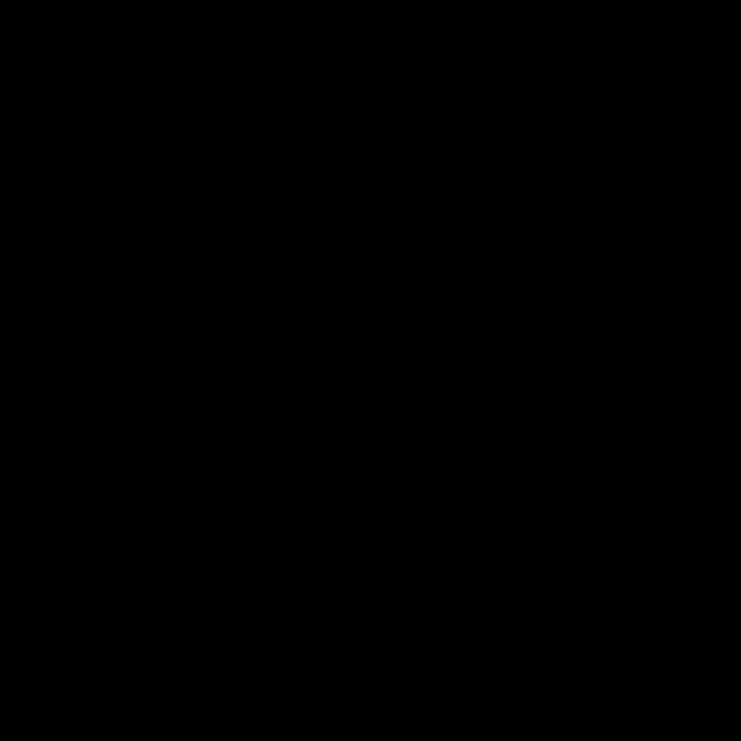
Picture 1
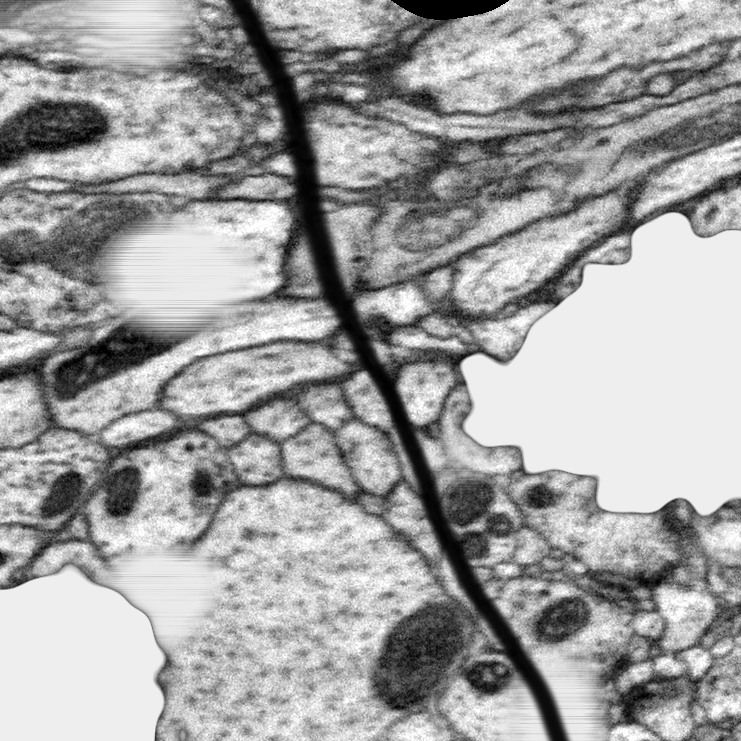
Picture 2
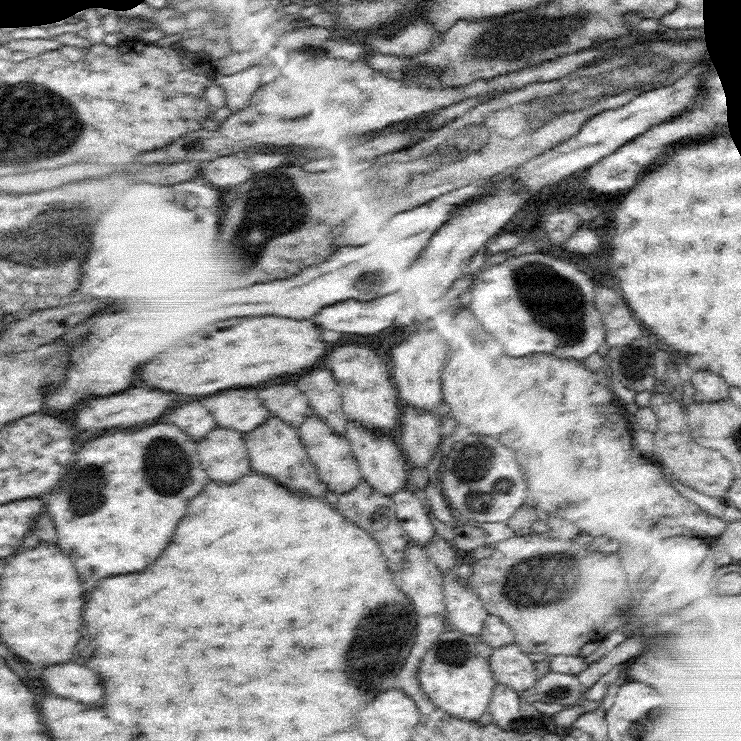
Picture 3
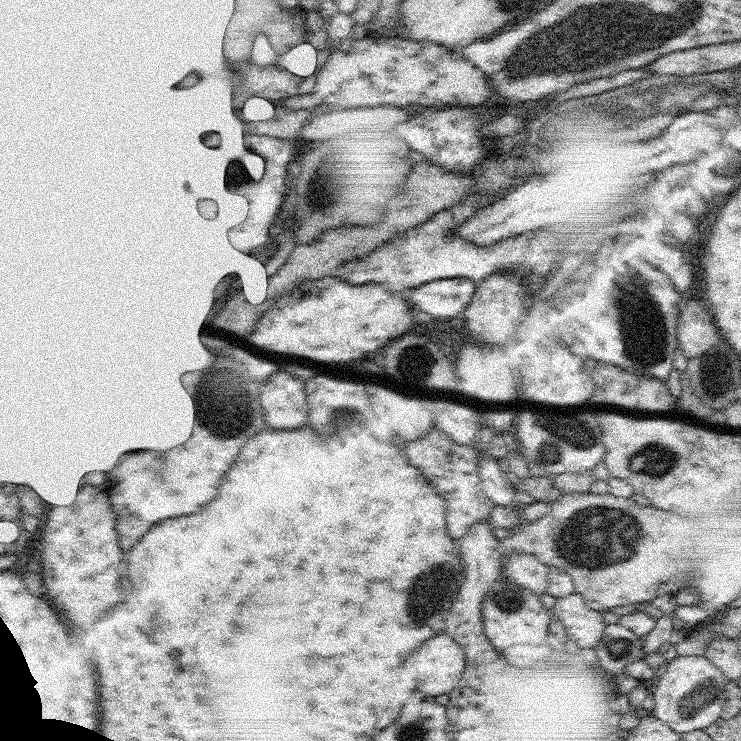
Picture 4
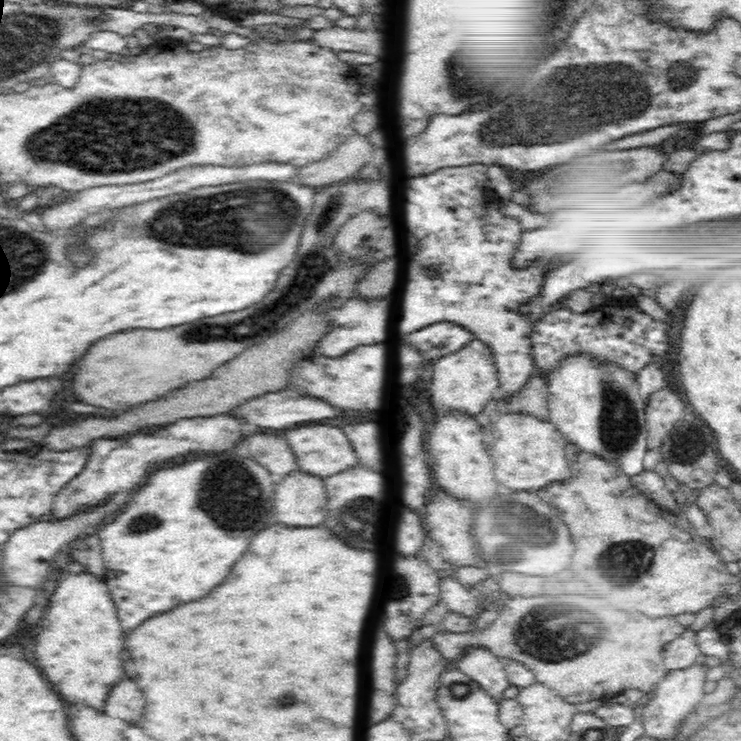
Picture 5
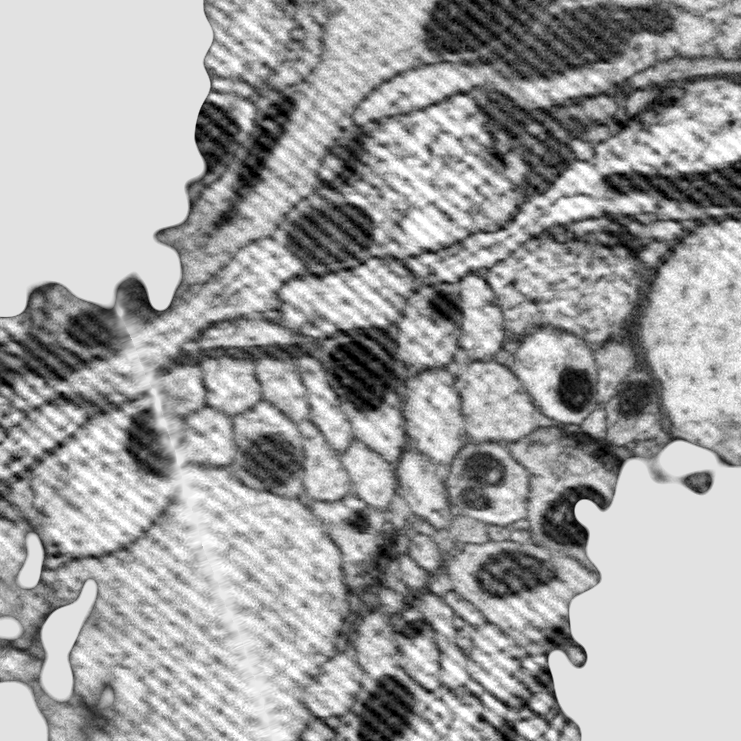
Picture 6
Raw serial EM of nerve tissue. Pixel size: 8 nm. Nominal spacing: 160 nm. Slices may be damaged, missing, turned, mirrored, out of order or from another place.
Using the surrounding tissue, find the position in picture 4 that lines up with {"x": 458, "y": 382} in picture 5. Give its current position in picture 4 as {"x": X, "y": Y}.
{"x": 482, "y": 339}

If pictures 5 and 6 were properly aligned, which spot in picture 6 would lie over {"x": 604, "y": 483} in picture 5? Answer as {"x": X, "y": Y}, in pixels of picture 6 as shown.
{"x": 558, "y": 423}

